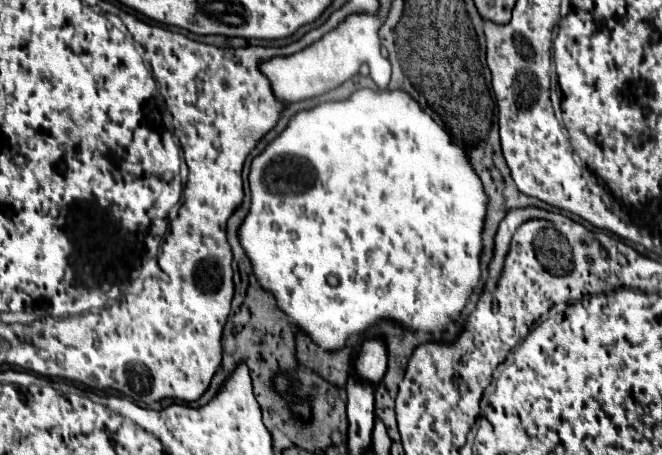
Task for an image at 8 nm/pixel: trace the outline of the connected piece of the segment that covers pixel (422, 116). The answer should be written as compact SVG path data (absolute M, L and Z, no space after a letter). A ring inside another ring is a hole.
M368 88L356 90L348 100L324 102L324 104L314 106L312 110L302 110L302 112L294 114L292 120L288 122L288 126L262 150L262 154L258 154L252 160L250 176L248 176L252 202L250 202L250 210L244 218L244 222L238 228L238 240L240 240L248 260L252 264L252 272L254 272L258 284L262 286L262 290L272 294L272 298L276 300L276 308L306 338L310 338L316 346L320 346L324 350L340 350L346 344L348 336L364 334L366 330L378 326L380 320L394 322L402 330L422 330L422 332L430 332L430 334L444 332L462 314L462 310L468 304L468 298L472 296L474 288L480 282L480 276L482 276L482 264L480 264L482 232L484 232L484 220L486 220L490 198L484 190L480 176L476 174L476 170L472 166L468 152L462 146L458 146L452 140L452 136L448 134L448 130L444 130L440 124L436 124L422 110L420 104L418 106L416 104L418 102L404 90L384 90L384 92L382 90L368 90ZM388 292L392 294L390 304L398 306L398 318L396 316L392 316L392 318L382 316L382 294L388 294Z

